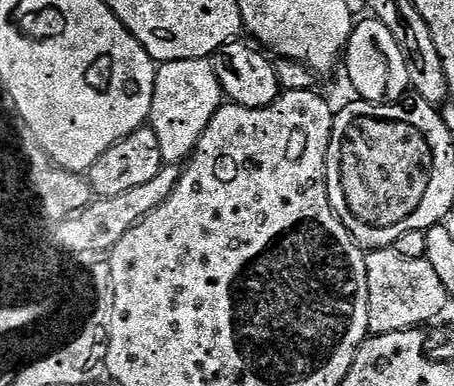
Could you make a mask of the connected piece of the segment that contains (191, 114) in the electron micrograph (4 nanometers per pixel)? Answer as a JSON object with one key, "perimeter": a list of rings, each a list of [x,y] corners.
{"perimeter":[[[204,59],[161,64],[154,77],[154,86],[158,88],[158,107],[150,110],[148,126],[152,129],[158,127],[157,131],[174,127],[174,131],[182,131],[182,135],[190,131],[190,135],[200,138],[213,116],[210,113],[210,103],[214,103],[214,99],[224,99],[214,64]]]}

